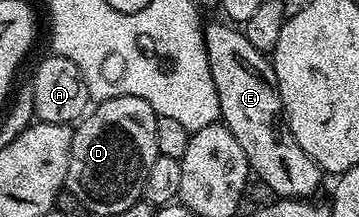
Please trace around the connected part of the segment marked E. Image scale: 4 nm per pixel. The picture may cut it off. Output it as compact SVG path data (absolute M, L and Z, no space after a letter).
M208 23L203 30L203 41L207 47L209 70L213 74L213 86L217 90L217 102L221 123L241 142L245 158L252 173L279 198L306 200L314 197L319 183L325 179L323 169L297 146L297 138L287 125L283 115L281 94L275 86L275 66L268 53L257 50L245 38L238 27L230 23Z

